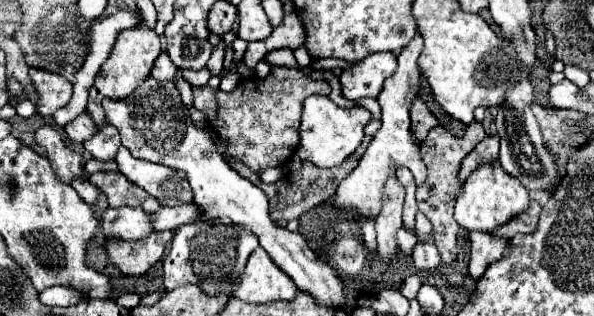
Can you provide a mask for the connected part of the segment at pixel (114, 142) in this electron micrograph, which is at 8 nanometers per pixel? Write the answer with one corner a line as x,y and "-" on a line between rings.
105,124
95,132
95,136
91,136
91,140
85,140
83,146
97,160
113,160
117,154
117,148
121,146
119,132
115,126

